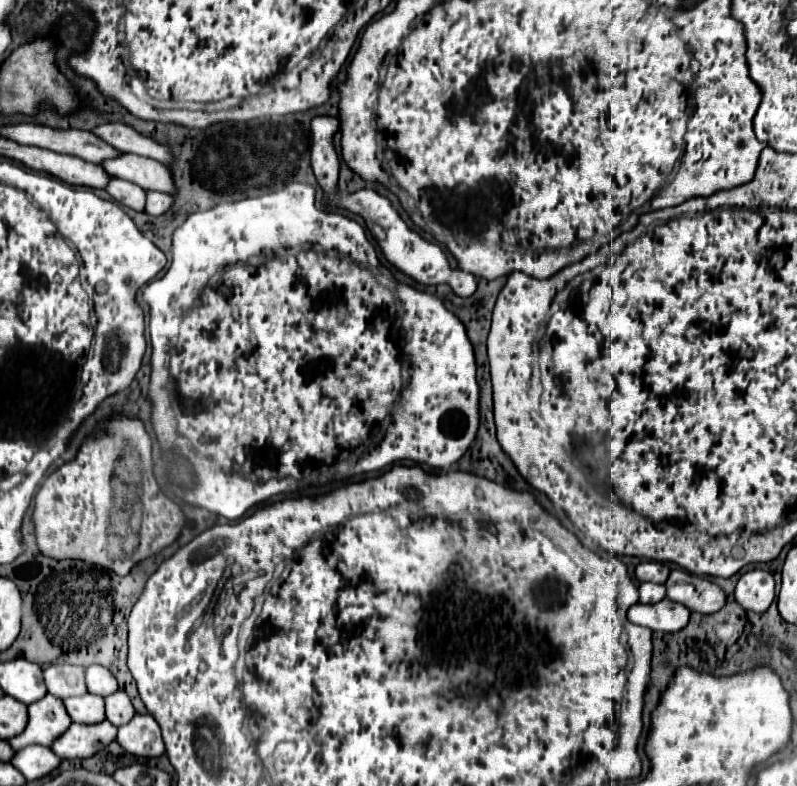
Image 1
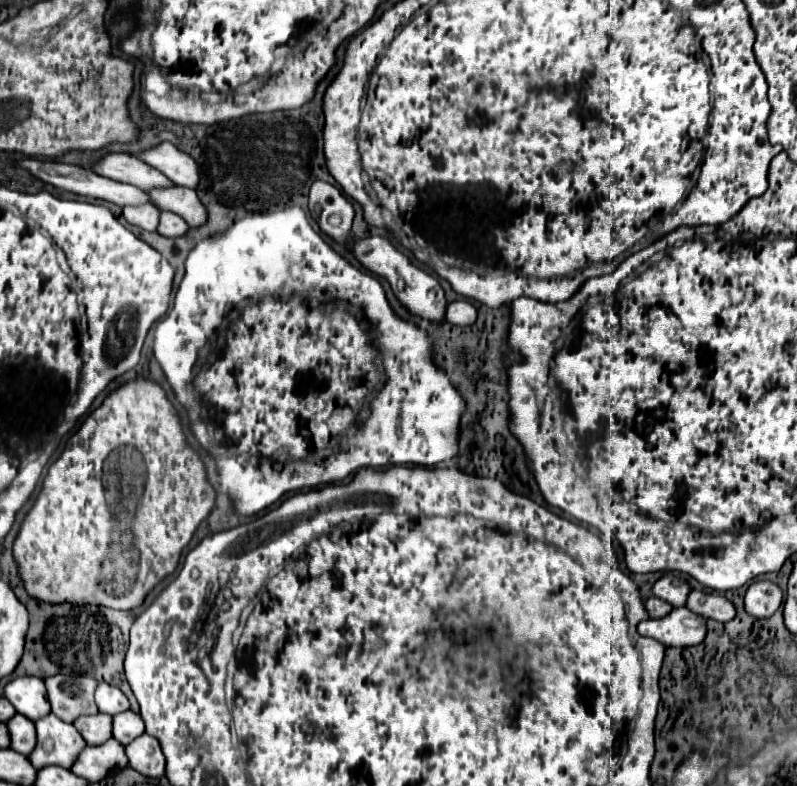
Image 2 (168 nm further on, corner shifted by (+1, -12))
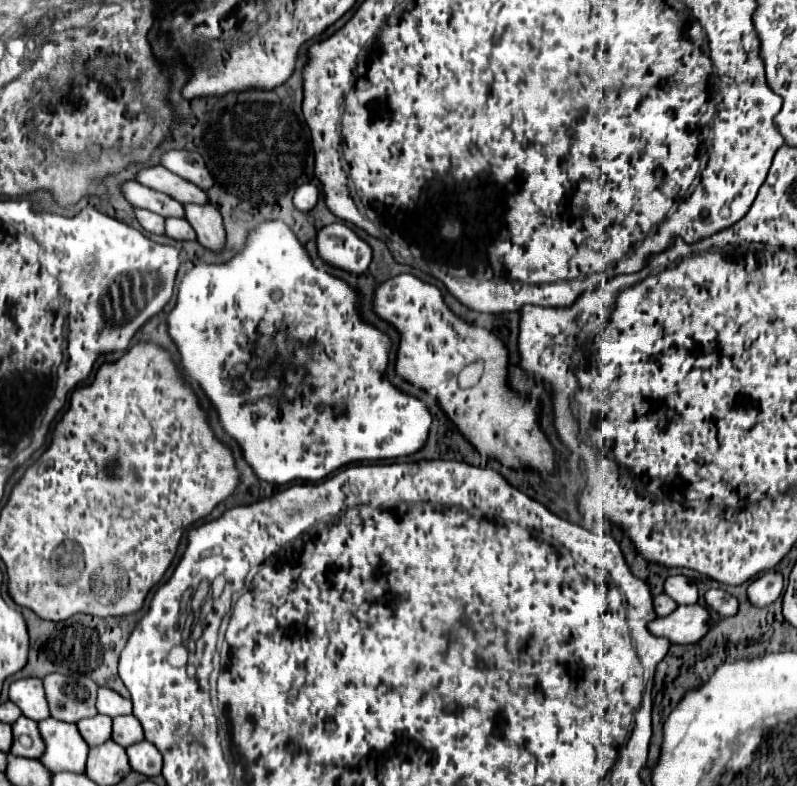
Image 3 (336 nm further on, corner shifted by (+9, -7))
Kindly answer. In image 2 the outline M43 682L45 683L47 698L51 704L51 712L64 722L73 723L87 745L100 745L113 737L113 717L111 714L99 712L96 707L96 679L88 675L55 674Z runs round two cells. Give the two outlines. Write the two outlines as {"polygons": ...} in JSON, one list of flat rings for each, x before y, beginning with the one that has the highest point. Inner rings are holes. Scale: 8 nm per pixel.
{"polygons":[[[55,674,43,680,51,712,64,722,99,712,95,702,97,680,88,675]],[[97,712,92,715,82,715,75,718,73,726,82,735,87,745,100,745,113,737,111,714]]]}

